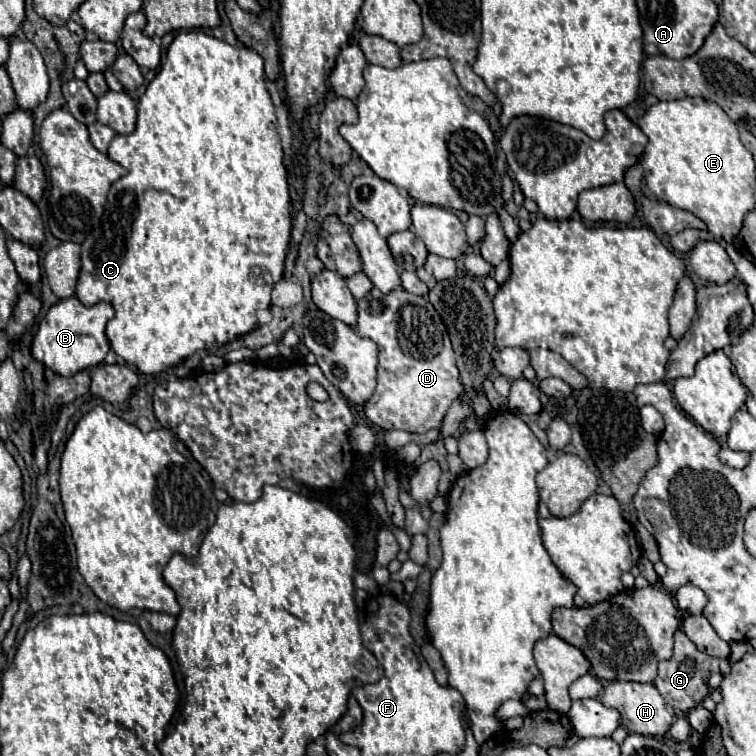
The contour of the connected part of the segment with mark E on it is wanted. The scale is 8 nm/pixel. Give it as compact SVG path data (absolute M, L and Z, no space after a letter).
M685 97L677 101L655 103L643 117L639 117L637 125L649 139L641 155L641 167L645 171L645 183L649 191L657 199L697 215L715 239L733 243L745 213L753 211L755 207L755 161L741 143L739 129L729 119L729 115L713 101L701 97Z

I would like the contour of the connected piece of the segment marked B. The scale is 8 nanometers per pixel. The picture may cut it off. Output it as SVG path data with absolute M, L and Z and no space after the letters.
M77 297L61 299L55 303L49 313L39 323L39 329L31 343L33 359L41 361L53 373L61 377L71 377L83 369L91 369L101 365L109 347L105 337L105 325L113 319L113 307L109 303L97 303L93 307L85 307Z

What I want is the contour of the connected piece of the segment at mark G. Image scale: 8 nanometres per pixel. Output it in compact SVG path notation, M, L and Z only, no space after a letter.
M677 631L675 635L675 651L673 657L669 661L661 661L659 663L659 673L655 677L655 687L659 689L659 693L665 697L665 701L679 711L689 711L695 705L699 705L707 695L709 695L709 685L707 679L713 673L713 669L719 669L719 659L709 657L705 653L701 653L683 631Z

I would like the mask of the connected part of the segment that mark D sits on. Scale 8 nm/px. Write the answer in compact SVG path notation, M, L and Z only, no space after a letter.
M401 287L391 291L389 295L383 295L381 291L373 289L365 299L357 301L357 311L359 311L357 335L375 341L379 347L377 389L373 397L365 403L365 415L373 425L381 429L403 429L409 433L425 433L429 429L439 429L453 399L461 395L461 383L459 383L459 371L455 367L455 353L451 349L449 333L439 313L433 309L429 301L425 303L429 313L429 355L415 359L411 357L411 353L405 353L401 349L397 331L399 331L399 311L405 303L411 301L407 291Z

